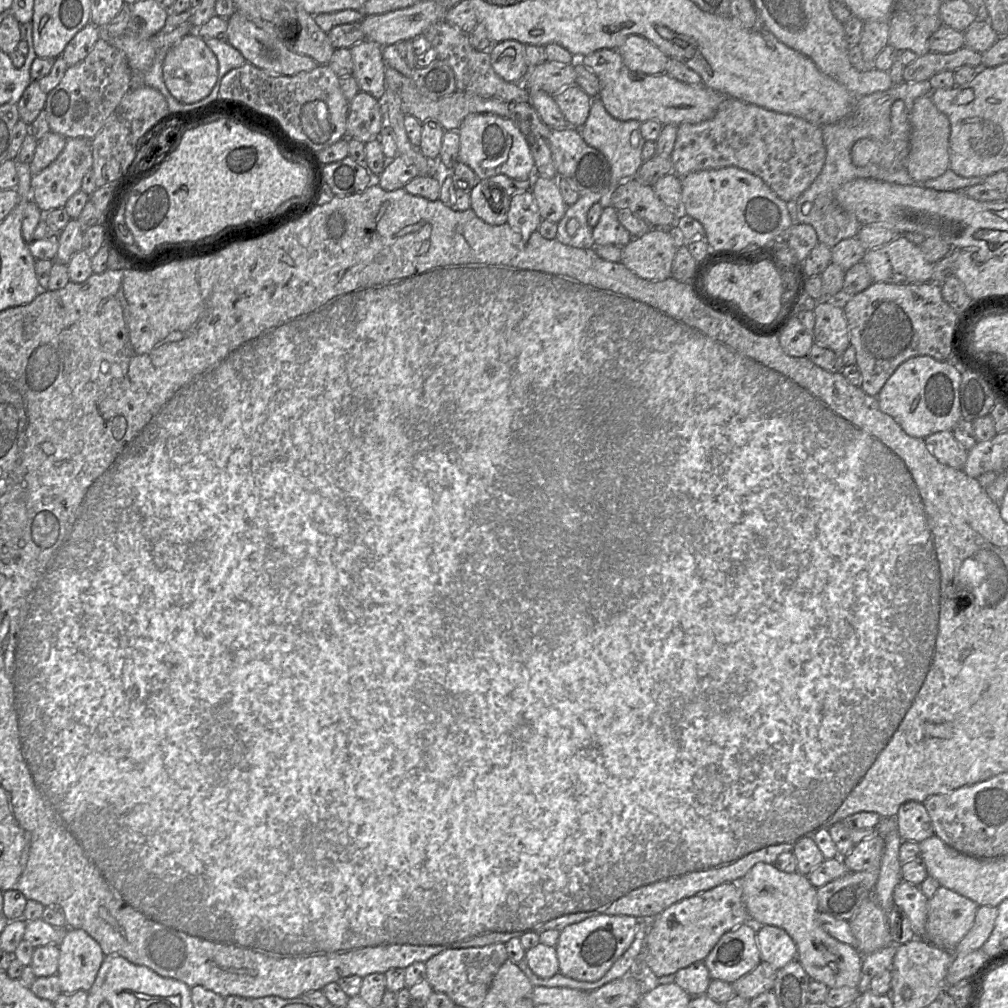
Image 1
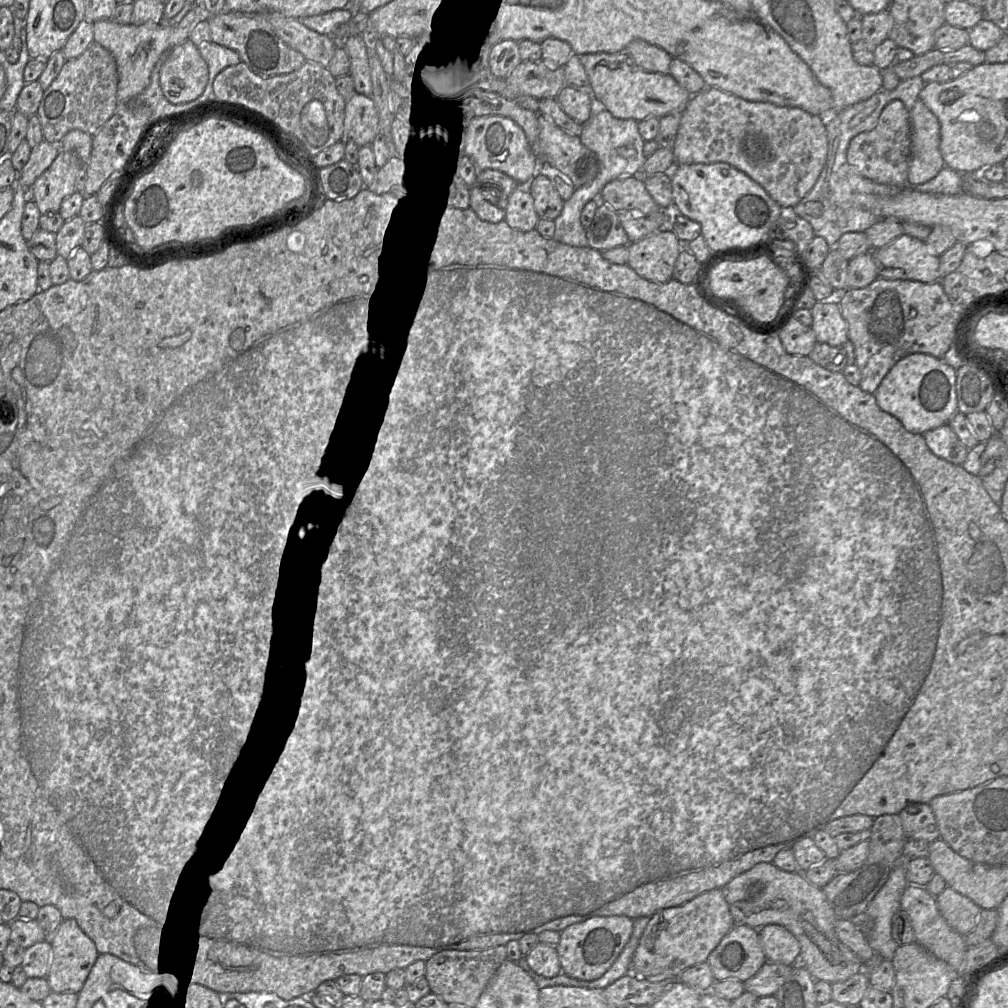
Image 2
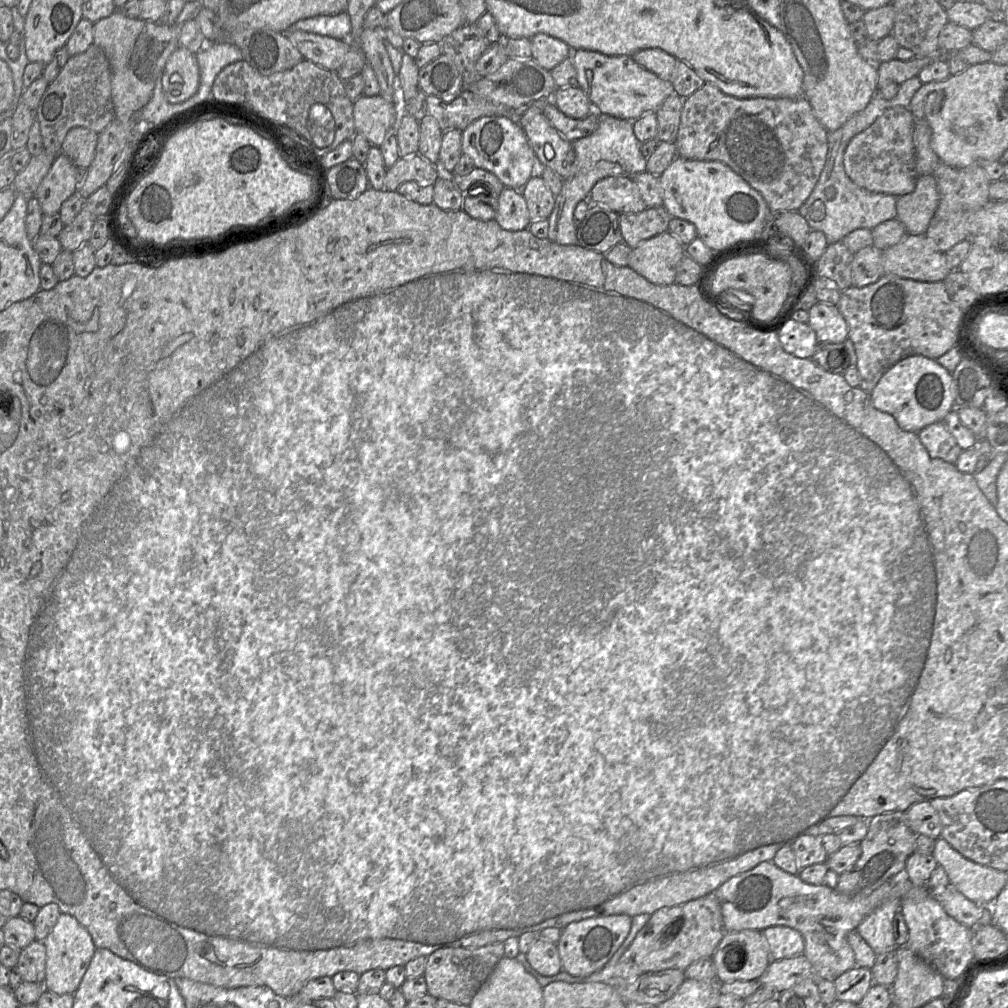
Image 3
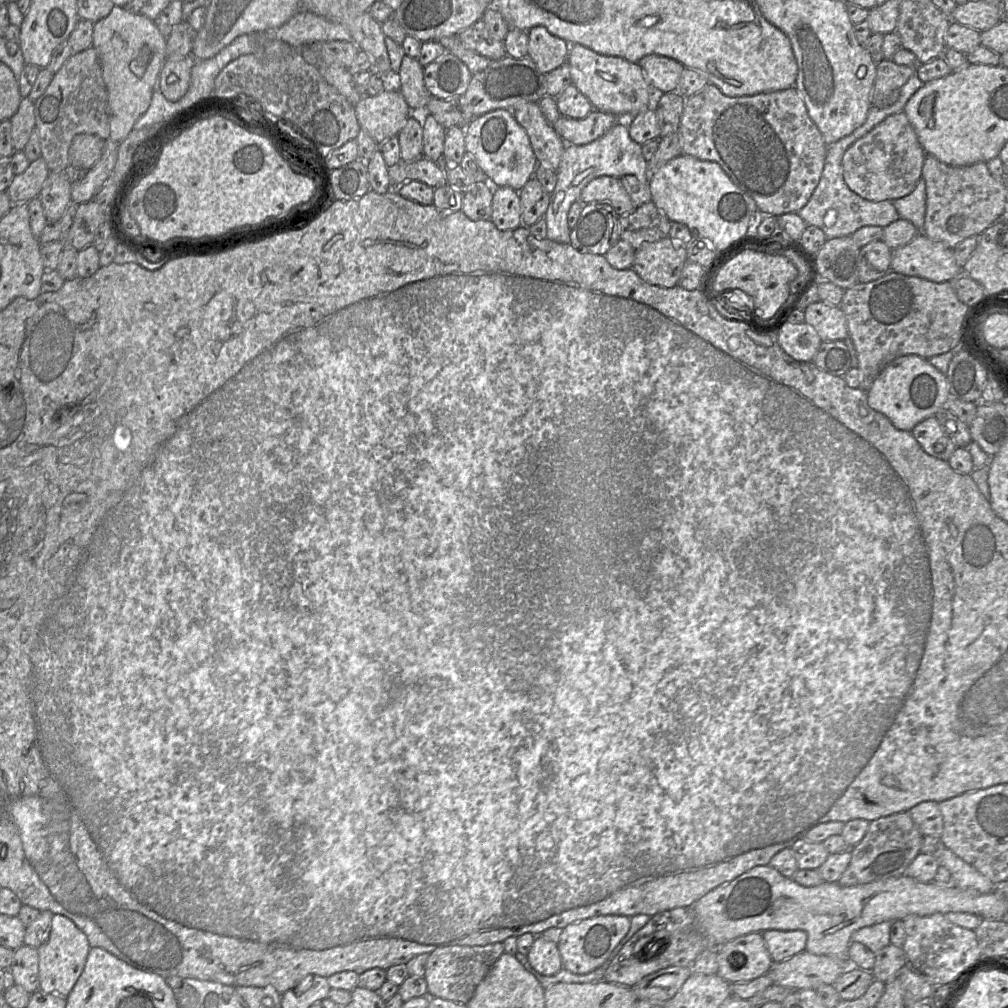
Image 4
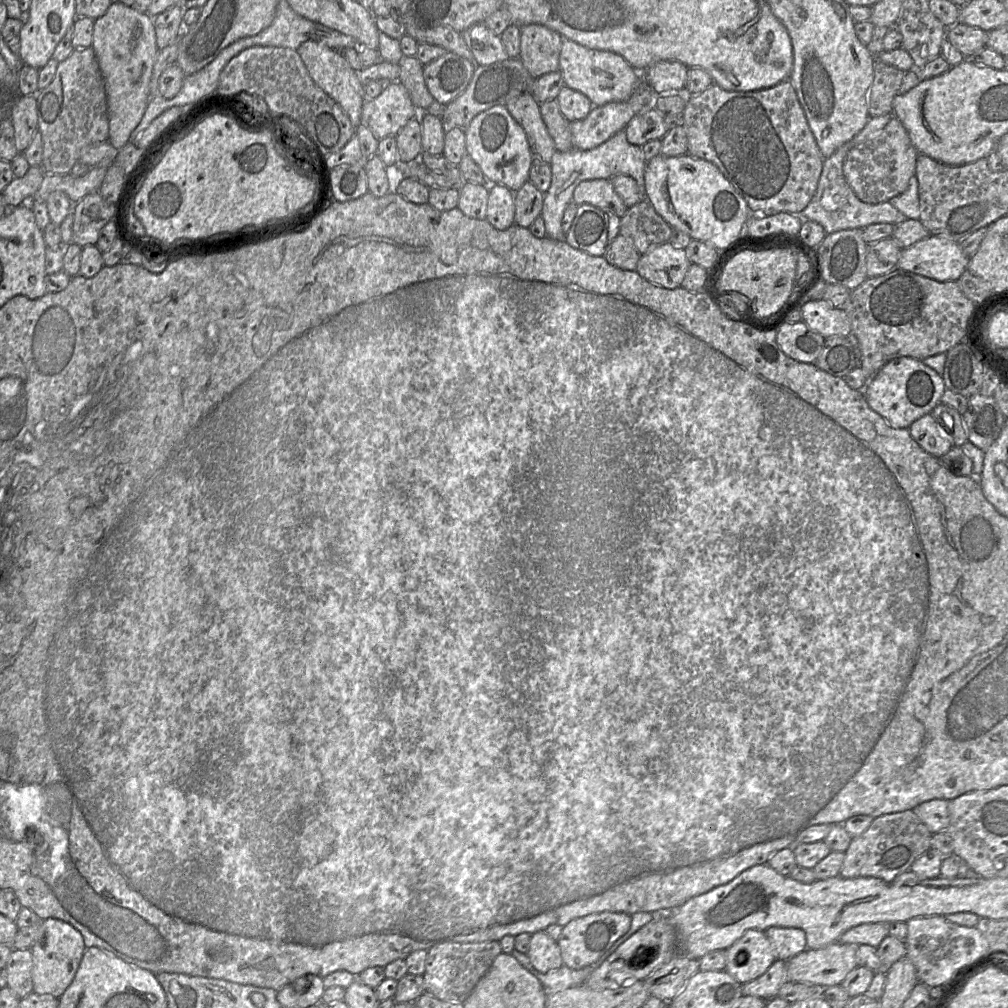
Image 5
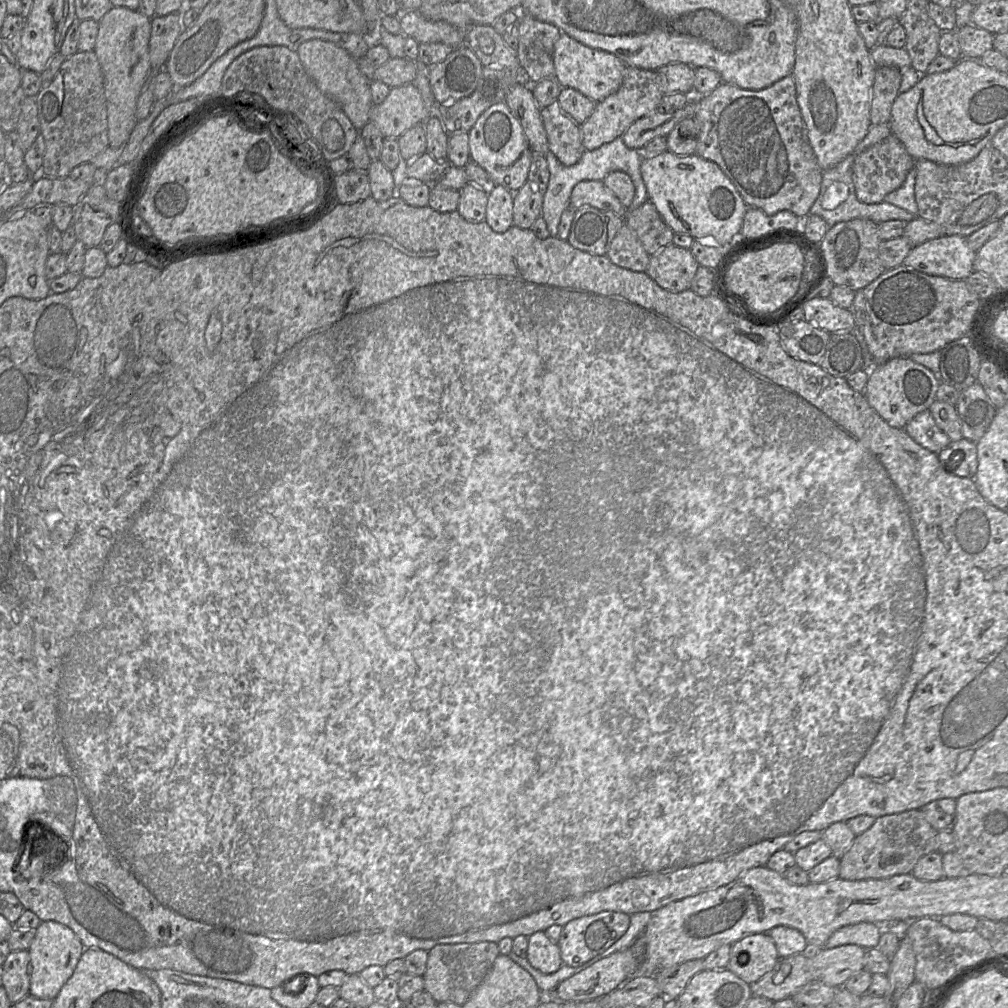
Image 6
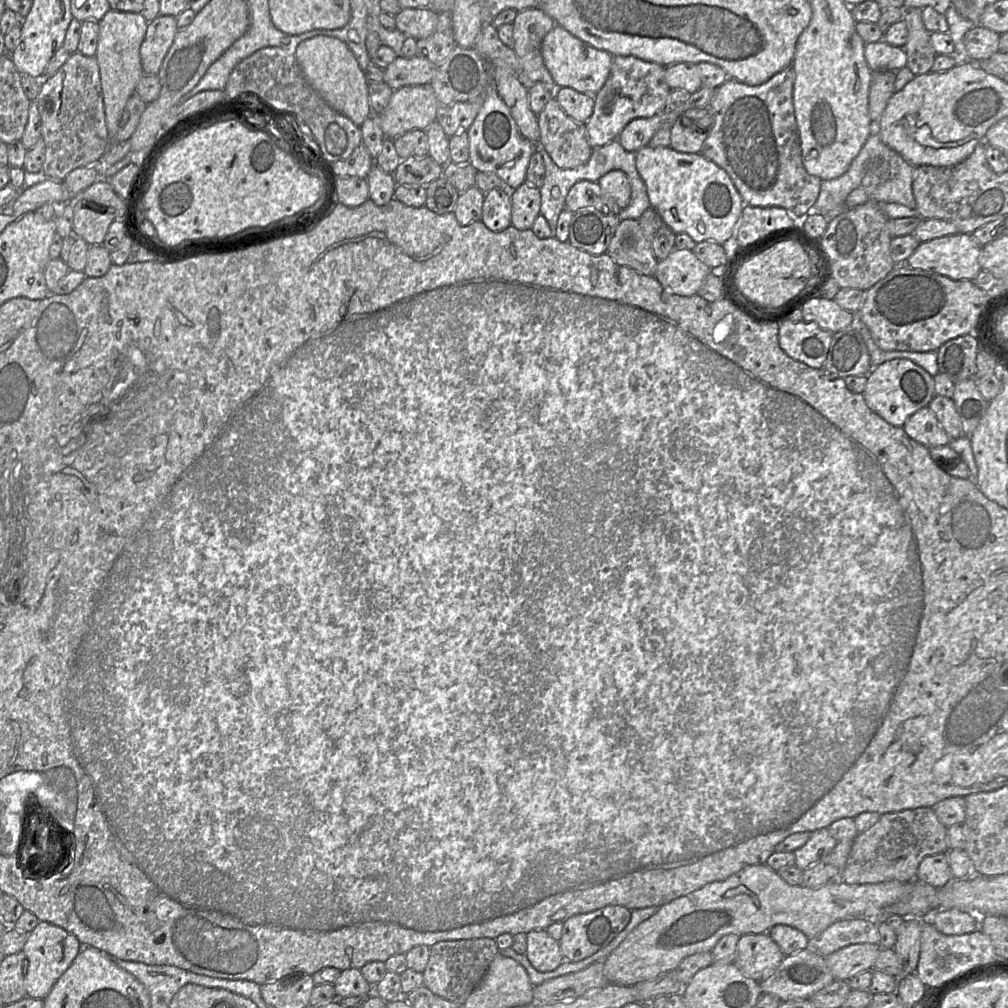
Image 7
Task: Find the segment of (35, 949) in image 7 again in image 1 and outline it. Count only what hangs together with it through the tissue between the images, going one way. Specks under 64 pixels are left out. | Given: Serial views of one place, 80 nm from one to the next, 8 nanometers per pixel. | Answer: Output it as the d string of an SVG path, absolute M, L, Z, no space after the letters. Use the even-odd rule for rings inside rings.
M67 929L59 944L57 975L62 993L89 991L104 959L99 944L82 929Z

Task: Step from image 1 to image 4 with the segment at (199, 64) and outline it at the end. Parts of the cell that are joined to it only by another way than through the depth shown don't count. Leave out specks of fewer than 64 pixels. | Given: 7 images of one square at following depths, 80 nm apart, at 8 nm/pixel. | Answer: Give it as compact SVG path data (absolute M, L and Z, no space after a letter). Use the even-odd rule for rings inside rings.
M191 56L180 60L166 60L159 75L159 89L168 101L179 101L186 94L193 61Z

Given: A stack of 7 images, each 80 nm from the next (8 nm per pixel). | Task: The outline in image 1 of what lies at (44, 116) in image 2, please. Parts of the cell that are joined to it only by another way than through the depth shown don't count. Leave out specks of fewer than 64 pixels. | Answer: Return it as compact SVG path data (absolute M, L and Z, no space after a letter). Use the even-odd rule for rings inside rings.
M99 39L85 59L68 66L57 86L47 93L43 110L49 130L64 138L93 139L131 89L131 79L125 54Z

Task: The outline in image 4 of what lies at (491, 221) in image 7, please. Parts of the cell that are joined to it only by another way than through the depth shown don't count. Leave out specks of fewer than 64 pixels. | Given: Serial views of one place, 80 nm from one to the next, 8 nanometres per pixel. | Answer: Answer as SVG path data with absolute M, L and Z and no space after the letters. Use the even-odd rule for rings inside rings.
M493 187L490 220L500 230L514 230L522 225L519 192L510 187Z

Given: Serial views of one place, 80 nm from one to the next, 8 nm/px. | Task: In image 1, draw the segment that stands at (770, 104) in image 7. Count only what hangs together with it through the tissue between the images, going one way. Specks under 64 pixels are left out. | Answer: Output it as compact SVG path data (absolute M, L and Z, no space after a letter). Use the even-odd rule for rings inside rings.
M725 97L712 118L697 124L684 123L678 126L676 141L670 156L672 173L682 178L695 171L737 167L758 176L778 198L786 204L793 204L823 168L826 149L821 127L793 115Z

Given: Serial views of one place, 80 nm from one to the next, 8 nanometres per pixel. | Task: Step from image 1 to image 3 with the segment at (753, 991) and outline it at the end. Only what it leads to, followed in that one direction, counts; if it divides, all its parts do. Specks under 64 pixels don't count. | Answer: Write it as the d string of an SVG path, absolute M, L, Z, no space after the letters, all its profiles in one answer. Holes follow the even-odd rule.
M802 954L795 957L772 960L760 976L761 987L771 989L778 996L803 980L813 977L813 966Z

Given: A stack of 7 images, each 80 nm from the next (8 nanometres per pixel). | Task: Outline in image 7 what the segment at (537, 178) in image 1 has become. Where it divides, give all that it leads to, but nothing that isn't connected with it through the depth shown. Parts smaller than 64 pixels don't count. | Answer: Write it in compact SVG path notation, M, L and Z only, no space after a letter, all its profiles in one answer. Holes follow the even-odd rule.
M524 182L518 188L510 190L510 197L511 225L519 230L531 229L535 219L540 215L539 189Z

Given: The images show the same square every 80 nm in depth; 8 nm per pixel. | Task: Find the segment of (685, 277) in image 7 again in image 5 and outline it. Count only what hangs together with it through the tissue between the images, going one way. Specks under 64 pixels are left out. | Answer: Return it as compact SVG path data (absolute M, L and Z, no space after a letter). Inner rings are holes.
M666 242L641 255L636 271L657 286L675 289L681 287L690 264L683 248Z

